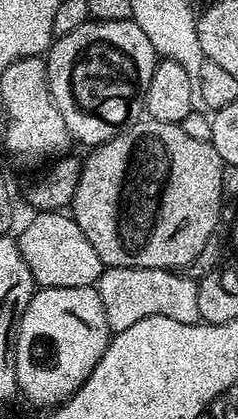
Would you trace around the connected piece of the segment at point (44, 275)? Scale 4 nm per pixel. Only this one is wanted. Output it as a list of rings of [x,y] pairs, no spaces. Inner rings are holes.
[[[38,212],[17,235],[18,247],[32,272],[35,283],[45,288],[80,288],[94,286],[104,269],[96,248],[88,244],[88,236],[80,232],[73,217],[66,212]]]

